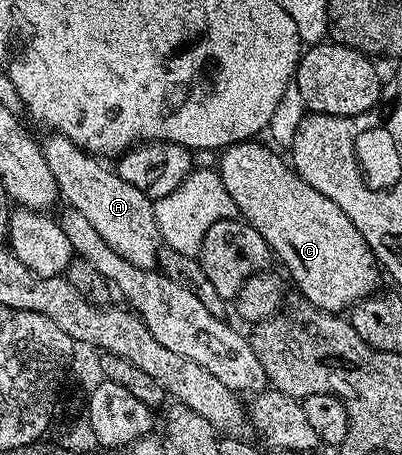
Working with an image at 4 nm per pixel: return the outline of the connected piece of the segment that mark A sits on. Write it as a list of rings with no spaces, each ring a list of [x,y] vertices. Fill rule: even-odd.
[[[53,132],[46,142],[40,143],[47,168],[57,181],[57,191],[62,199],[70,202],[76,213],[87,216],[87,220],[103,240],[119,256],[144,270],[154,269],[158,265],[158,253],[162,249],[161,232],[155,220],[154,199],[148,198],[135,184],[127,184],[117,175],[116,169],[104,166],[104,161],[94,155],[86,154],[70,138]]]

